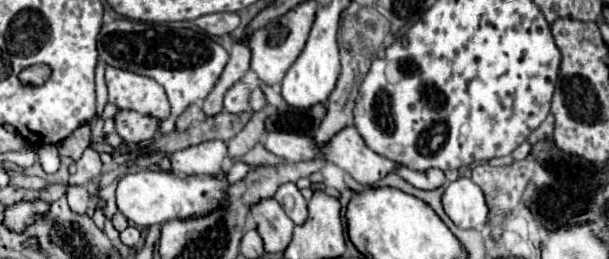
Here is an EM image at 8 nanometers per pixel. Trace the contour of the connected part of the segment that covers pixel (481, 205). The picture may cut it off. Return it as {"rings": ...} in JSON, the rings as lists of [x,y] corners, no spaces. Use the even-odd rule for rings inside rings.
{"rings":[[[460,177],[446,185],[442,193],[442,207],[452,223],[460,229],[474,229],[476,225],[482,225],[488,215],[480,187],[466,177]]]}

